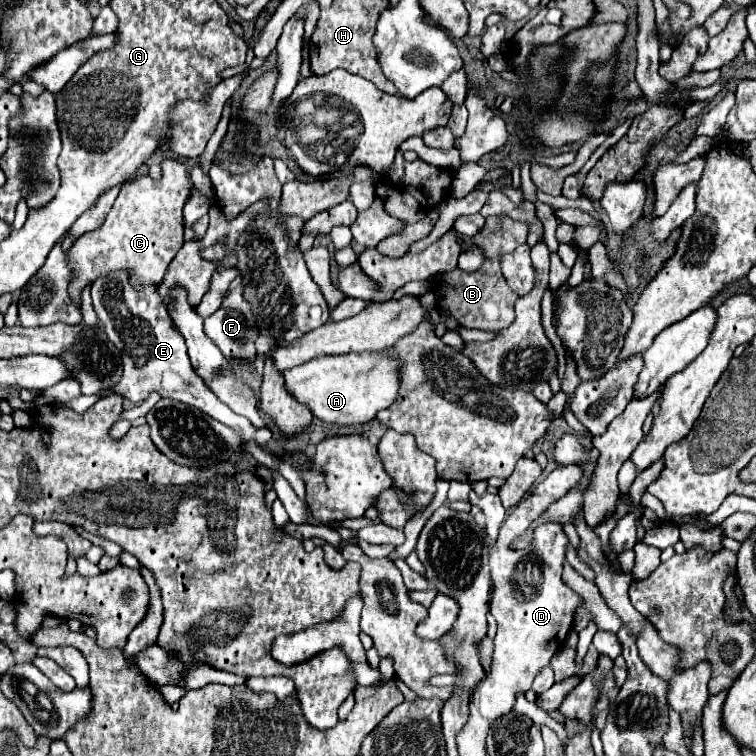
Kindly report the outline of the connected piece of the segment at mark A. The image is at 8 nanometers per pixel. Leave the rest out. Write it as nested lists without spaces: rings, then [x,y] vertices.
[[[349,352],[342,356],[314,358],[302,366],[284,370],[284,384],[288,394],[304,404],[318,420],[332,424],[364,424],[376,416],[376,412],[388,408],[394,402],[400,378],[396,378],[396,358],[388,358],[384,352]]]

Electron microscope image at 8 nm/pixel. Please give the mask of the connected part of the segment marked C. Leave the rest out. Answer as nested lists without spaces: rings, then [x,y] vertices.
[[[178,160],[162,162],[162,178],[132,178],[126,182],[106,216],[106,222],[82,234],[68,254],[68,262],[72,266],[72,284],[70,296],[76,304],[80,304],[82,286],[94,282],[96,276],[106,274],[108,270],[124,268],[132,274],[132,284],[136,282],[152,282],[160,284],[172,258],[184,244],[184,222],[182,208],[190,198],[192,182],[188,178],[188,168]]]

